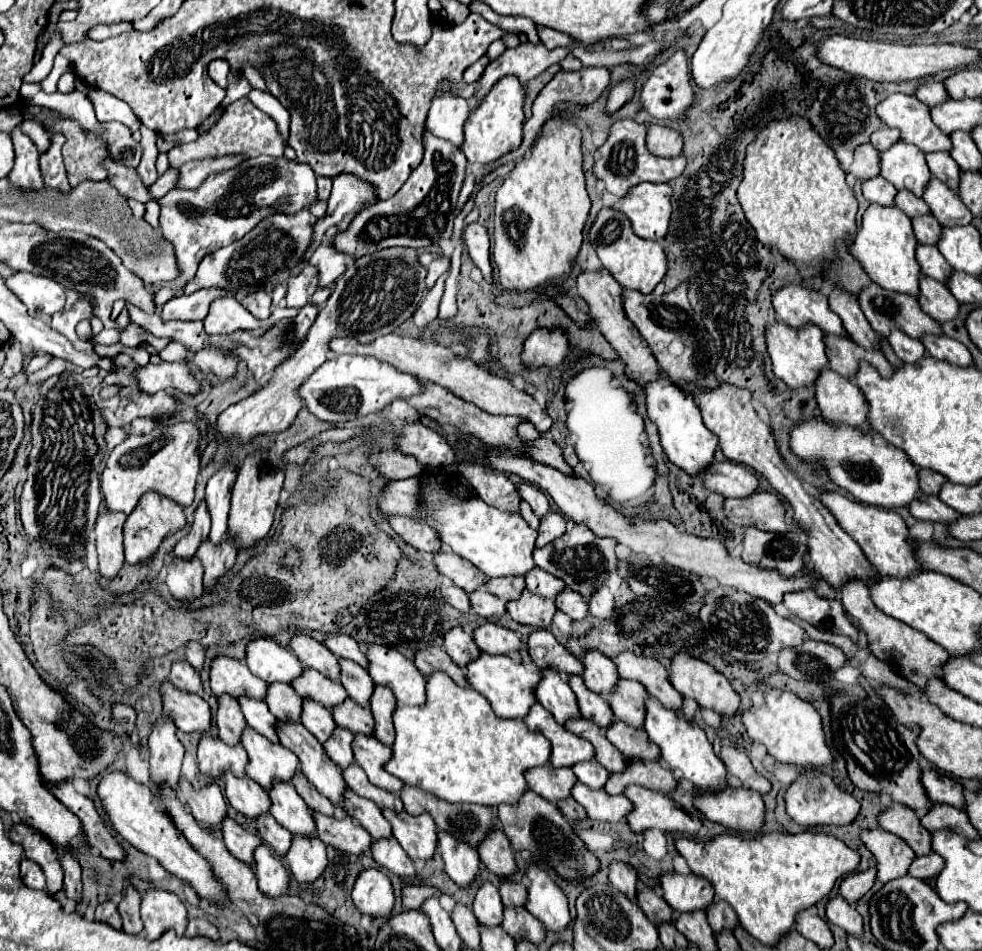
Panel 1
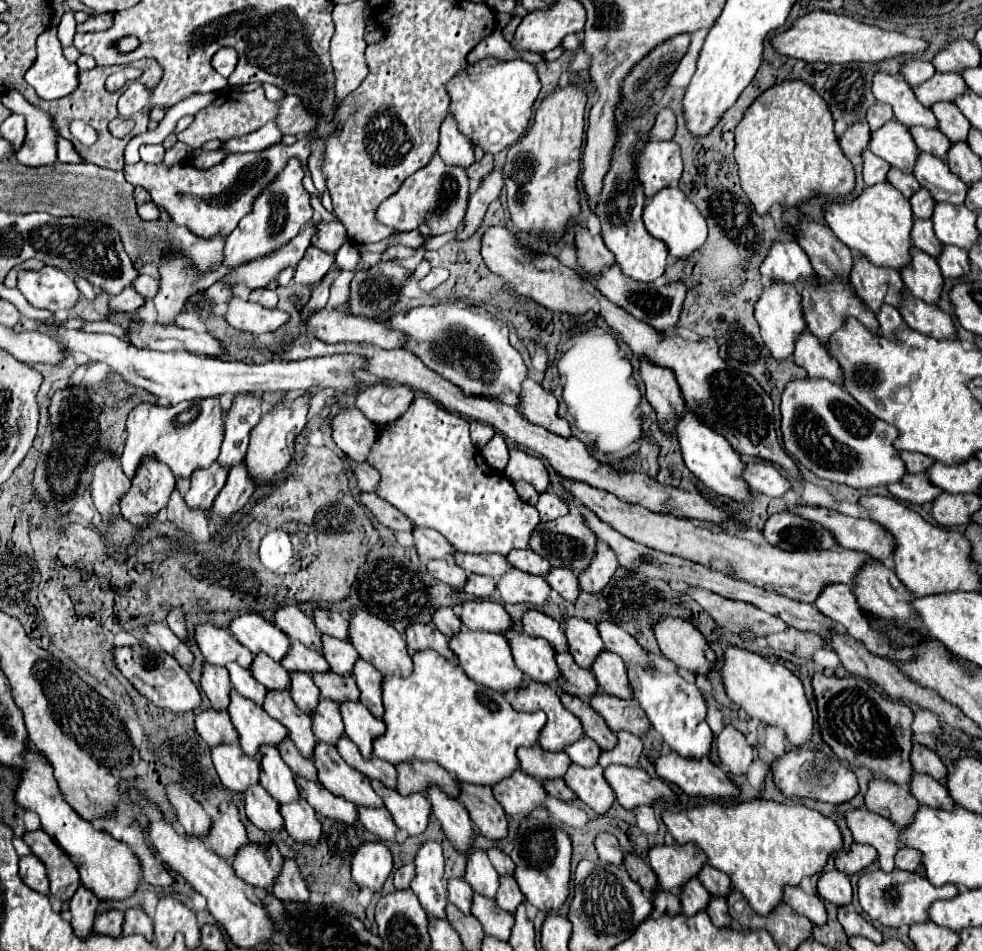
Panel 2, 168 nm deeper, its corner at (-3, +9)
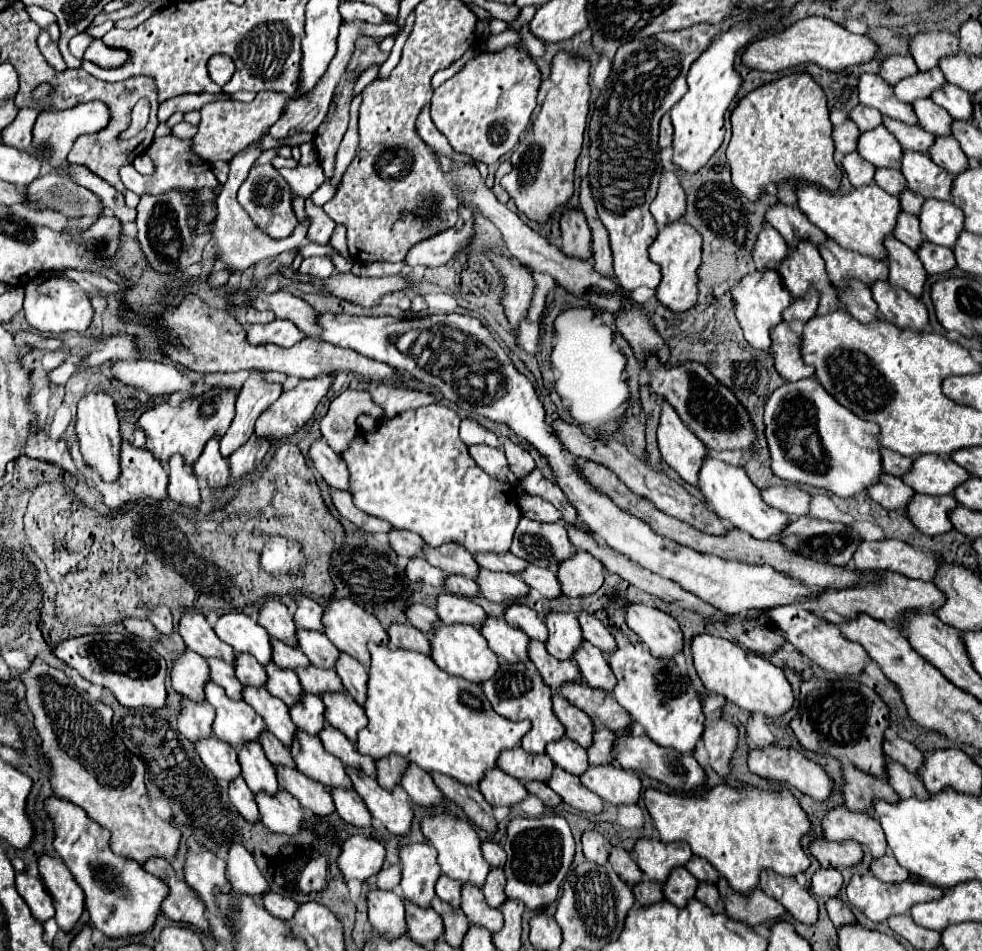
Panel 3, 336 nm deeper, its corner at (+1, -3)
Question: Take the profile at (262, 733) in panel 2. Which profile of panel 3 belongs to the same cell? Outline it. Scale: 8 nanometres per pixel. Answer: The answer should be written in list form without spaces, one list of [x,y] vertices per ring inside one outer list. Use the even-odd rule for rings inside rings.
[[[213,681],[205,685],[205,697],[215,707],[217,717],[213,733],[217,739],[239,749],[245,741],[259,741],[265,731],[265,721],[245,701],[233,701]]]

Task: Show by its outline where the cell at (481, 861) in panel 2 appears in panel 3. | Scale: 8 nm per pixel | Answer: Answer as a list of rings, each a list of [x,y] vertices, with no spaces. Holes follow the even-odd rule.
[[[443,813],[443,815],[423,819],[421,829],[423,829],[423,835],[429,839],[429,843],[439,851],[437,861],[439,861],[441,871],[447,877],[461,881],[461,883],[477,885],[479,889],[485,885],[485,879],[487,879],[491,867],[487,865],[487,861],[481,855],[481,841],[469,821],[463,821],[463,819],[457,819],[449,813]]]

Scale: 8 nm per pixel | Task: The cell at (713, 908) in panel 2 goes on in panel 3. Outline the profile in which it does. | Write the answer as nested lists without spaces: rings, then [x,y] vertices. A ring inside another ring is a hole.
[[[709,883],[699,885],[699,887],[697,887],[697,893],[695,893],[695,899],[701,901],[703,905],[707,905],[715,915],[723,911],[723,901],[721,901],[715,885],[709,885]]]

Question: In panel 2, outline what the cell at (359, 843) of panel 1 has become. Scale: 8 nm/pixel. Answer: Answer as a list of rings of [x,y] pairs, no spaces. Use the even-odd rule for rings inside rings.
[[[295,775],[295,783],[299,787],[299,795],[309,801],[309,805],[315,809],[317,815],[331,817],[347,825],[353,825],[357,821],[357,807],[351,801],[343,799],[341,795],[333,795],[323,785],[305,779],[301,775]]]

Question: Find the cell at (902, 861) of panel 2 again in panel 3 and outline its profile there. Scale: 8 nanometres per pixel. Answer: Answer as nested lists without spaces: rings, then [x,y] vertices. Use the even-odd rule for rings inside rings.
[[[887,853],[879,861],[873,861],[871,873],[877,879],[885,881],[885,883],[903,883],[909,877],[909,873],[905,869],[901,869],[901,865],[897,865],[897,861],[895,861],[895,857],[891,853]]]

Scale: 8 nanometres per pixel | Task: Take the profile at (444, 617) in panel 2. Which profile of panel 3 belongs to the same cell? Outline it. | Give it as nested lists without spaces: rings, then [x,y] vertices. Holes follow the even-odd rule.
[[[411,605],[407,607],[407,619],[411,619],[411,623],[425,635],[433,633],[433,629],[437,629],[437,625],[441,625],[441,619],[437,617],[437,613],[425,605]]]

